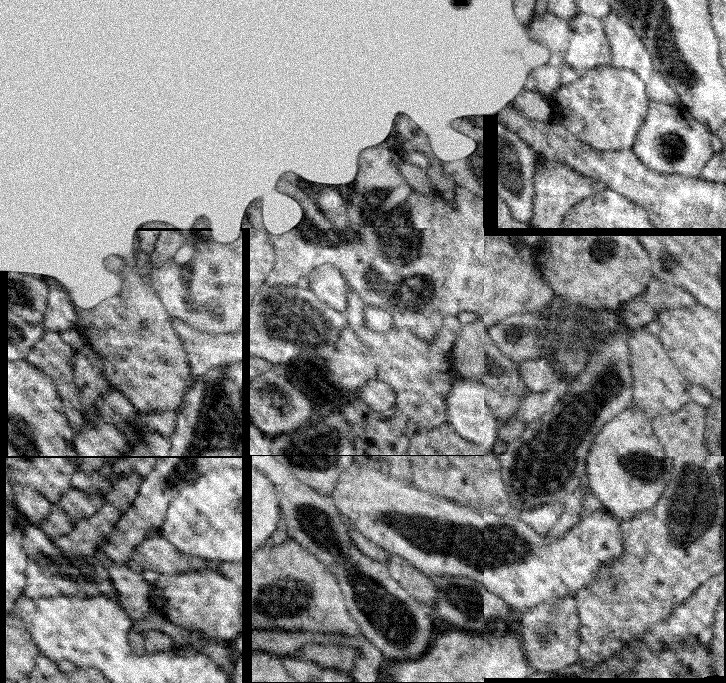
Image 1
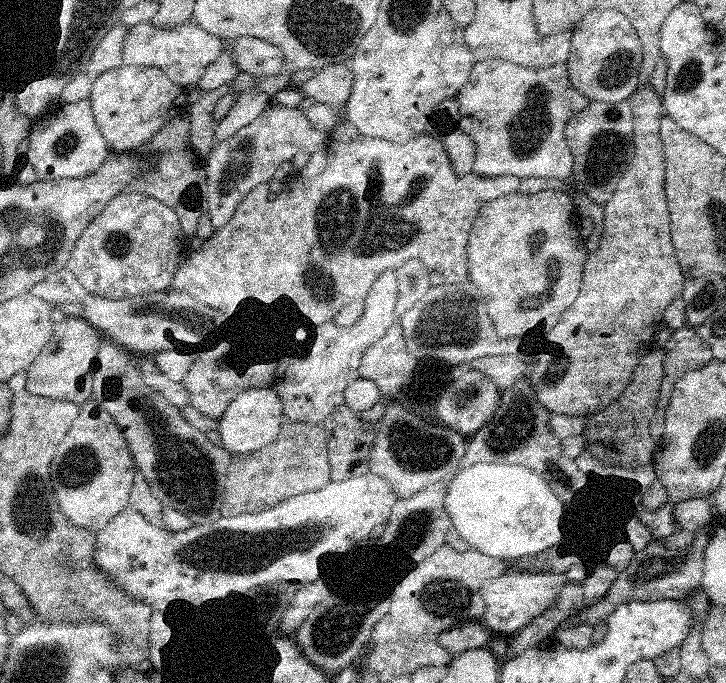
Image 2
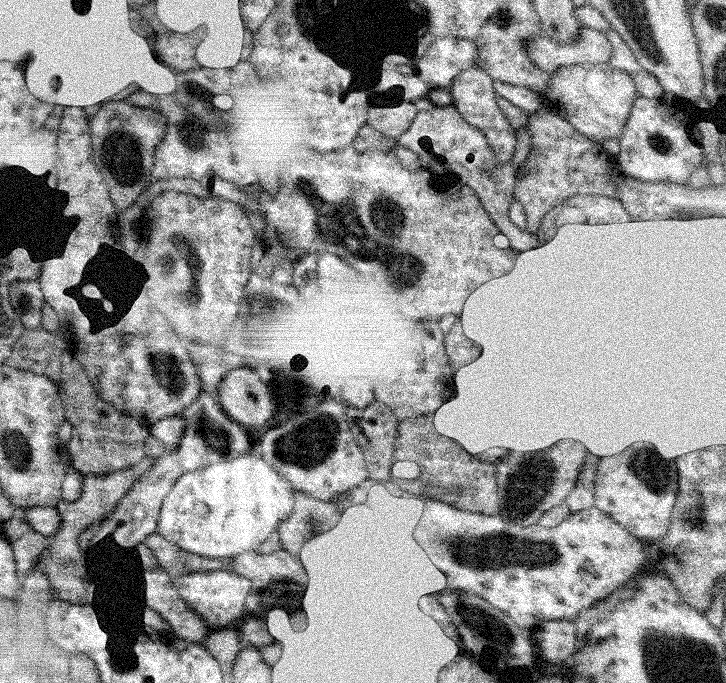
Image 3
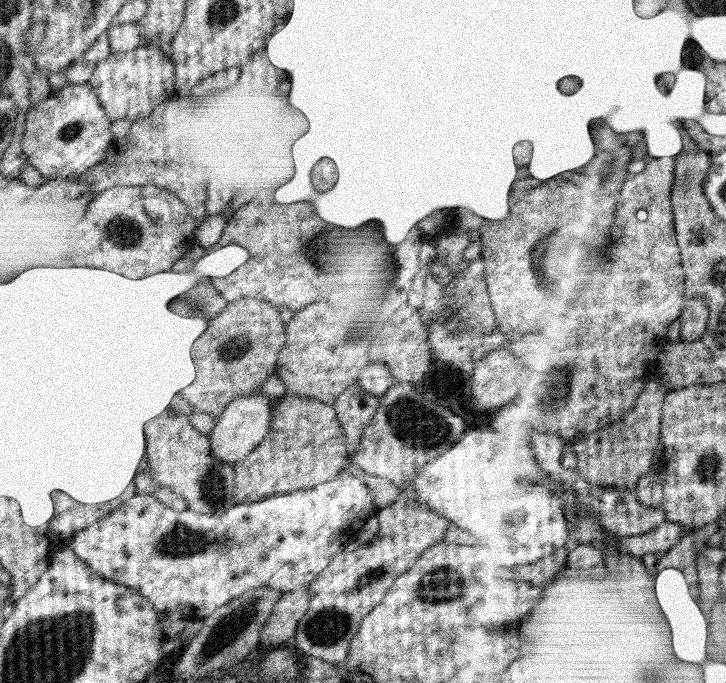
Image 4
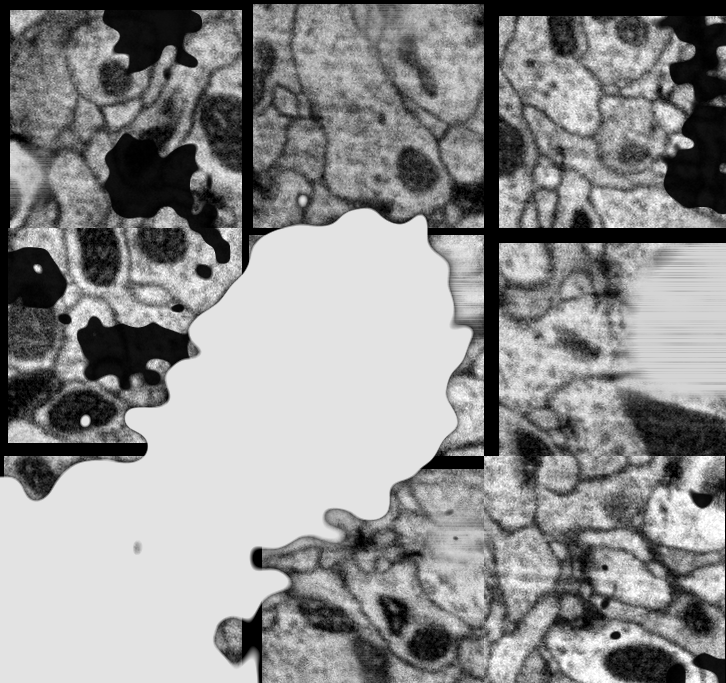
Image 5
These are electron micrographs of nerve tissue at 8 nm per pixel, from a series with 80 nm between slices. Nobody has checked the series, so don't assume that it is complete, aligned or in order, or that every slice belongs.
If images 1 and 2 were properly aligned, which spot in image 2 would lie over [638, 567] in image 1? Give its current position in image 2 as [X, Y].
[85, 572]

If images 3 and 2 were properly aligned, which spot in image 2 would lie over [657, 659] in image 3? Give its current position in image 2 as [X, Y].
[68, 659]

